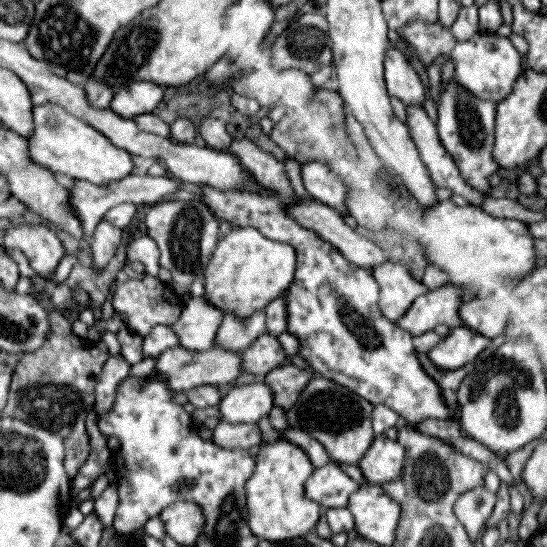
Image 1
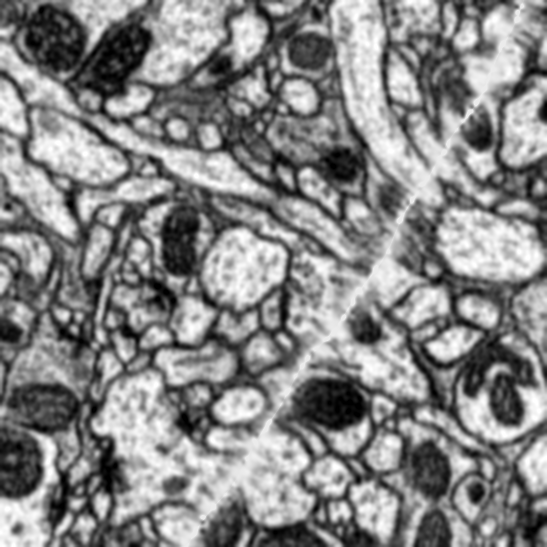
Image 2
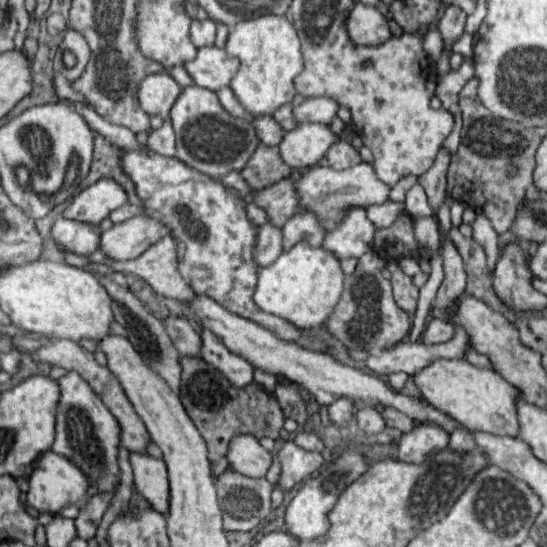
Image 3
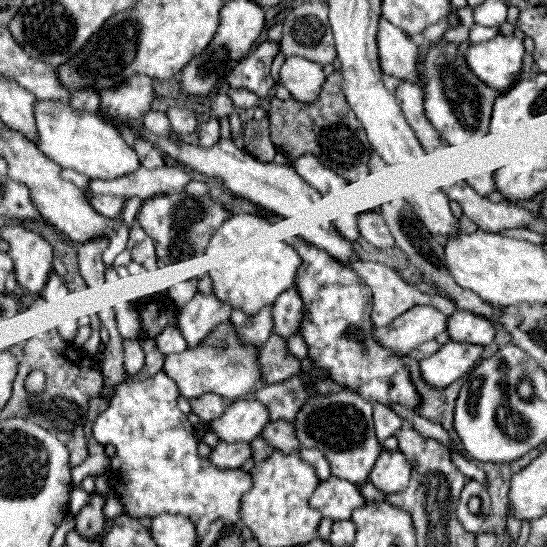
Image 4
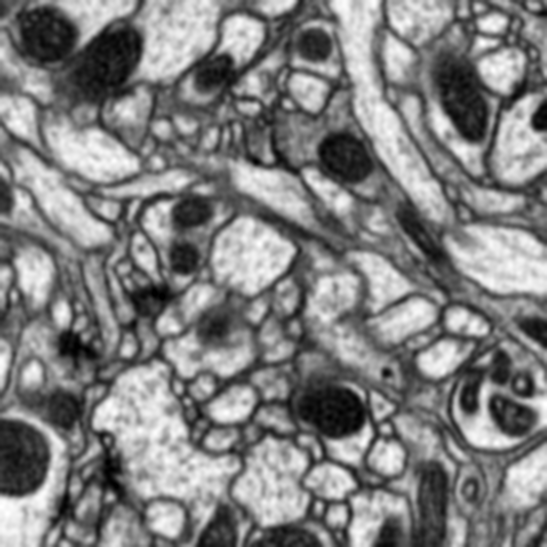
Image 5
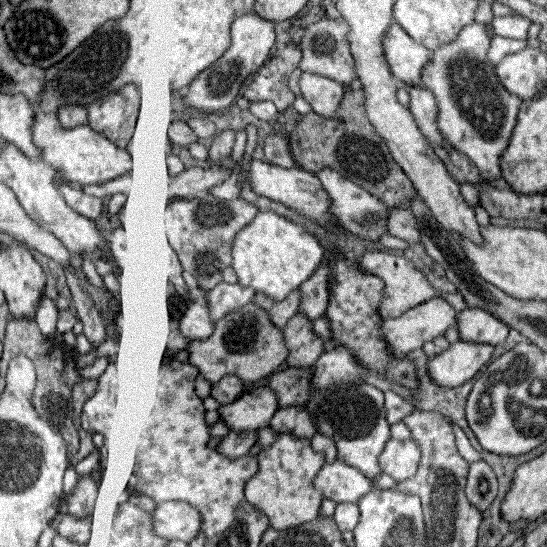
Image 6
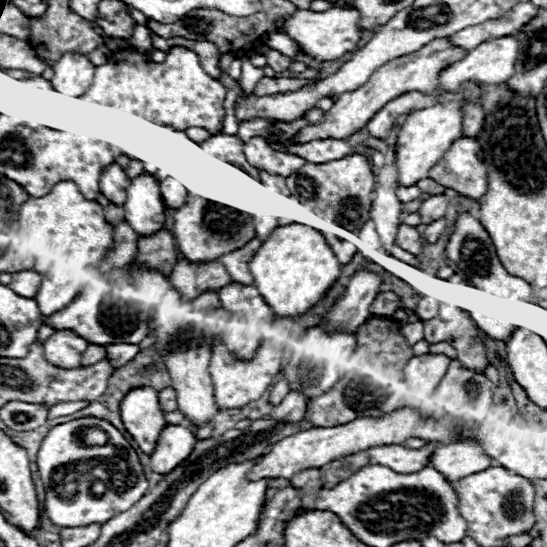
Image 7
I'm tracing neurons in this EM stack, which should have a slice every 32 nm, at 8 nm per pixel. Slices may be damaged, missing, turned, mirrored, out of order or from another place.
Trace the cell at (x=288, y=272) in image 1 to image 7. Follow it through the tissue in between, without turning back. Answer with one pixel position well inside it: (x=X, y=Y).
(x=294, y=270)

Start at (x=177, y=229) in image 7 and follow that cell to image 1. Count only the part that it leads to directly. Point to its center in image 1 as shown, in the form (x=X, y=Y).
(x=186, y=369)

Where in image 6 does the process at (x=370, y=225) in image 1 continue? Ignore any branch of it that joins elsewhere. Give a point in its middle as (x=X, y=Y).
(x=402, y=224)

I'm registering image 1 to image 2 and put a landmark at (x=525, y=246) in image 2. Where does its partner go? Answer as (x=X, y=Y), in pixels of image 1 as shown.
(x=517, y=246)

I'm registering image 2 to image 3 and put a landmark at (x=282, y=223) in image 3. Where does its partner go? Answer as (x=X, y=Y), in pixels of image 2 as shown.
(x=260, y=329)

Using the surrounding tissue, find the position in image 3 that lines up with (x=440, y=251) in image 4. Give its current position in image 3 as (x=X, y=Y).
(x=113, y=314)

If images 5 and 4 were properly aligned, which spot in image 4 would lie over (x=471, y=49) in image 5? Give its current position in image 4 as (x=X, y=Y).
(x=467, y=39)

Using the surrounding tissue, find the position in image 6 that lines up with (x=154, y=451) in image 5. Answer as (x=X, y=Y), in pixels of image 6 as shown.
(x=171, y=453)

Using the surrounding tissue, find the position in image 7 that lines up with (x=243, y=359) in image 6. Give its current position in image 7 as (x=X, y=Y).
(x=197, y=214)

